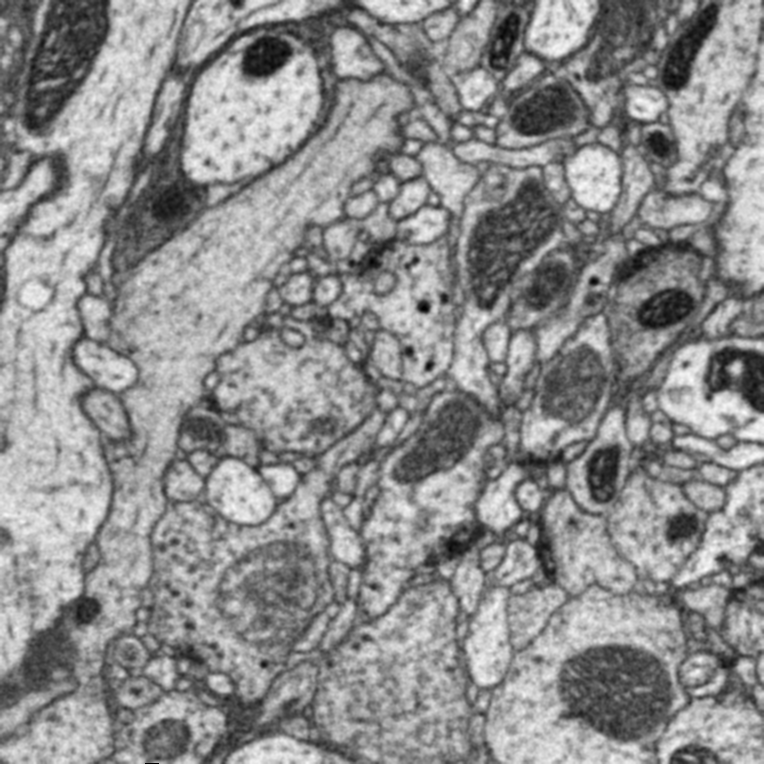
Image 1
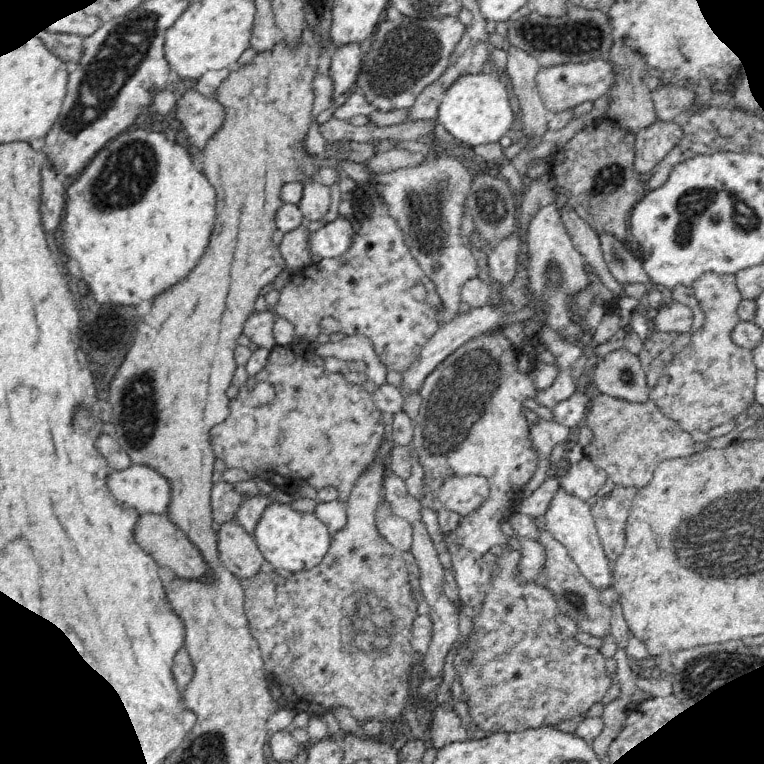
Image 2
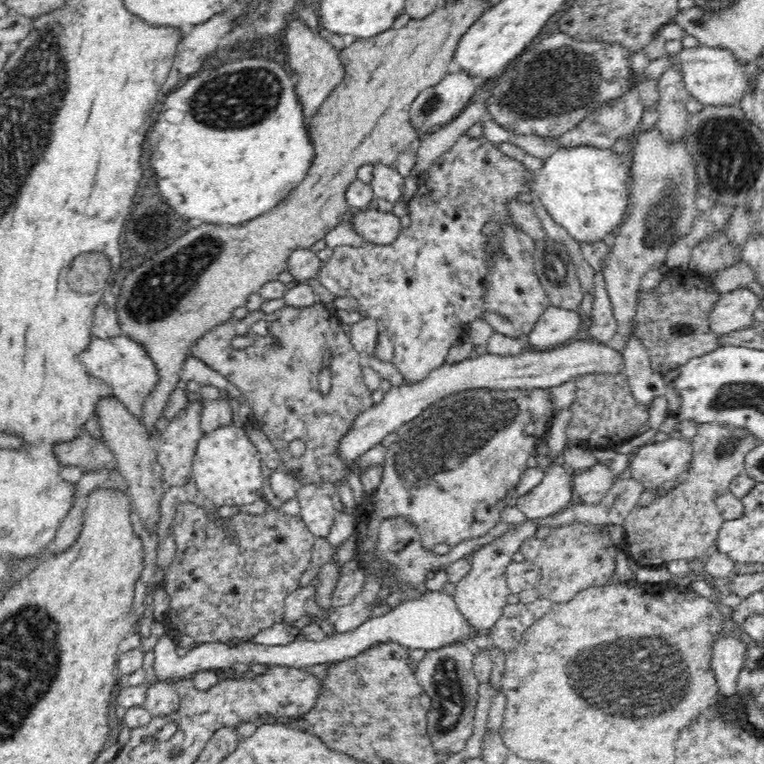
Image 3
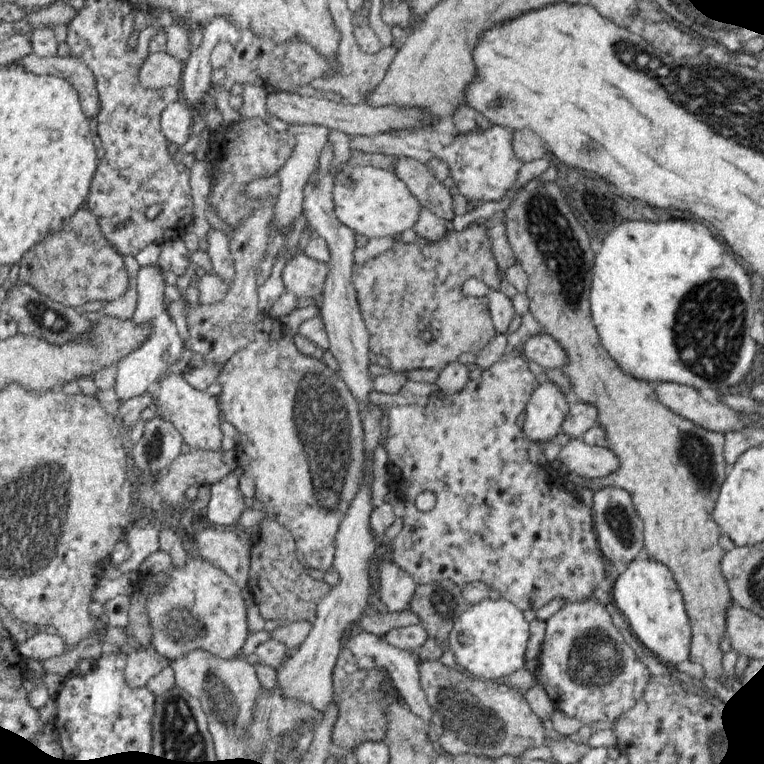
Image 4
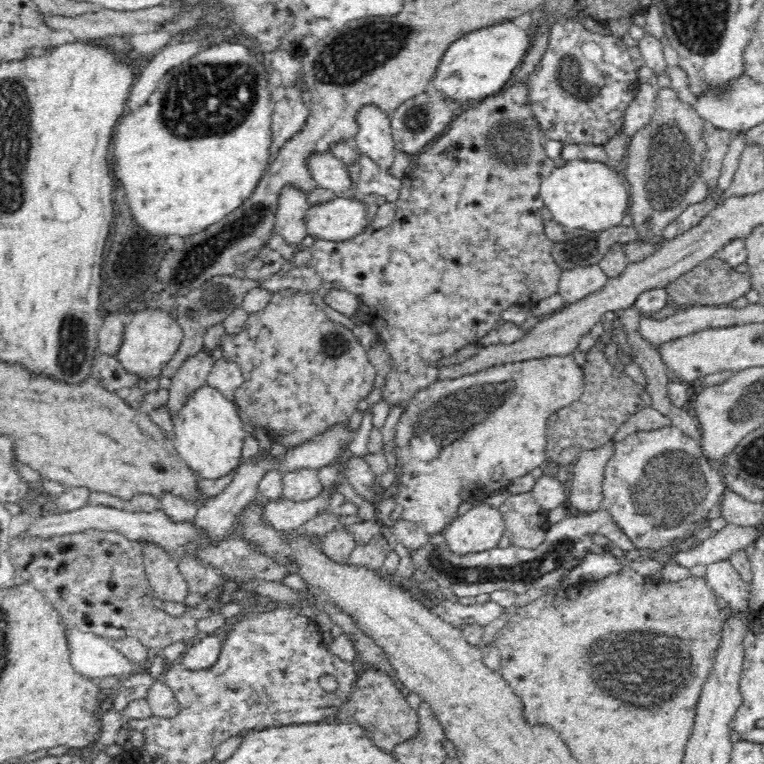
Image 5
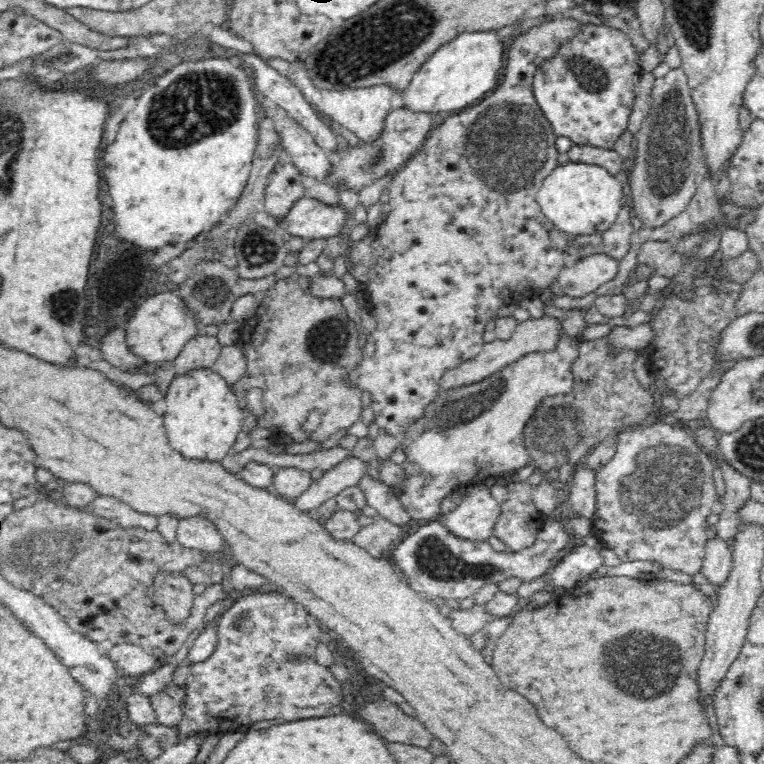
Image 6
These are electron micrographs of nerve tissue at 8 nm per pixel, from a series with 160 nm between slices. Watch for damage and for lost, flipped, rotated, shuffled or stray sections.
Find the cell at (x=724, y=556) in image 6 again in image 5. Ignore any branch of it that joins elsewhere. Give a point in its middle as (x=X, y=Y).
(x=723, y=579)

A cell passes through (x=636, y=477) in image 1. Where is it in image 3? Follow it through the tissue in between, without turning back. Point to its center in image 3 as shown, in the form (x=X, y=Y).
(x=684, y=524)

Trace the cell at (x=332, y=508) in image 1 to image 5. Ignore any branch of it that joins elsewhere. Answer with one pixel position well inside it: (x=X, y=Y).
(x=302, y=485)

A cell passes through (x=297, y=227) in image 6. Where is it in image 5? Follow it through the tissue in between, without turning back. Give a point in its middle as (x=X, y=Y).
(x=336, y=220)

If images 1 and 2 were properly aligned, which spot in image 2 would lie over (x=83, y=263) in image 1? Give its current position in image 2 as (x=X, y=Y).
(x=69, y=404)

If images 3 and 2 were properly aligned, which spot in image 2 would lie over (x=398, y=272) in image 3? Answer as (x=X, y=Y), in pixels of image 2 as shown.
(x=349, y=275)

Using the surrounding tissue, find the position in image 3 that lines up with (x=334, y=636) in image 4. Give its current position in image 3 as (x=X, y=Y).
(x=633, y=360)

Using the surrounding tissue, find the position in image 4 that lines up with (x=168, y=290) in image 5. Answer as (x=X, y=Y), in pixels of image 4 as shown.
(x=541, y=212)

